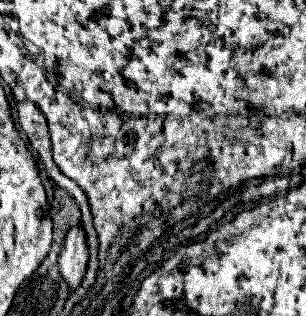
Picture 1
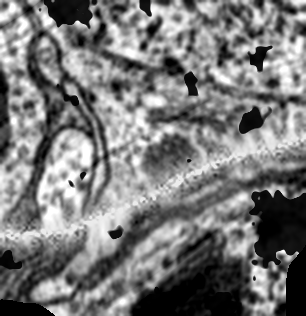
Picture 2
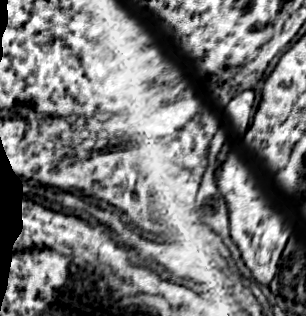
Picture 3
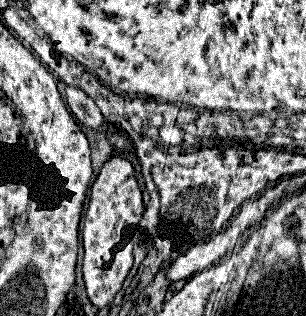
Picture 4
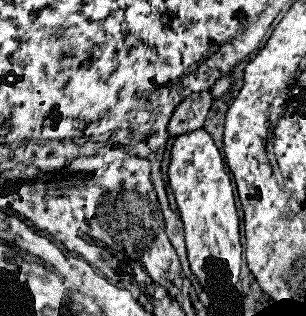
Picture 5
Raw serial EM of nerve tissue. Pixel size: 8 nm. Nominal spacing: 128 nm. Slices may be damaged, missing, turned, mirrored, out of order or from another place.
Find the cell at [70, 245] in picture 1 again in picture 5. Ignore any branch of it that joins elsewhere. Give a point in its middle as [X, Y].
[205, 194]

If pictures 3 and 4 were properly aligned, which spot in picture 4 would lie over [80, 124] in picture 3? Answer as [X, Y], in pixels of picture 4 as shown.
[280, 119]

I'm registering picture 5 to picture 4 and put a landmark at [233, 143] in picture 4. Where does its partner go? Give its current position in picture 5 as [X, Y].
[67, 170]

